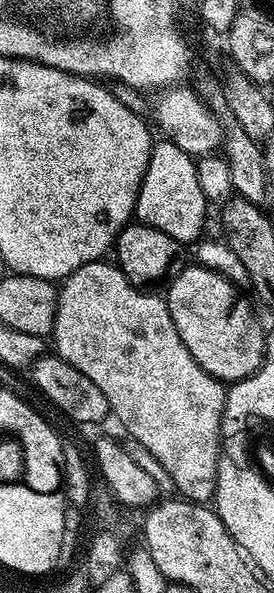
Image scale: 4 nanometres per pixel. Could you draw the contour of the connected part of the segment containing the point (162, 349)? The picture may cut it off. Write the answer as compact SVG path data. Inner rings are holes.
M101 259L82 266L59 285L50 340L56 343L55 355L82 370L106 394L111 415L122 418L129 437L158 458L174 478L176 492L193 504L207 505L216 494L216 471L222 459L220 424L224 420L226 388L194 362L190 350L178 338L167 299L152 292L131 284L117 265L104 264Z

